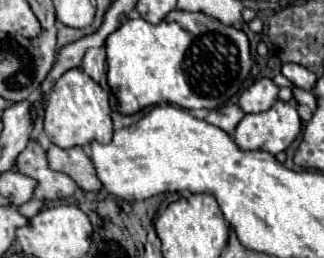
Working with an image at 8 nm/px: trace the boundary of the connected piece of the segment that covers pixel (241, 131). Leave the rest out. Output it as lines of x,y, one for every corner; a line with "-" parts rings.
283,100
259,114
245,114
237,124
235,142
241,150
265,150
269,154
283,152
301,132
297,110

